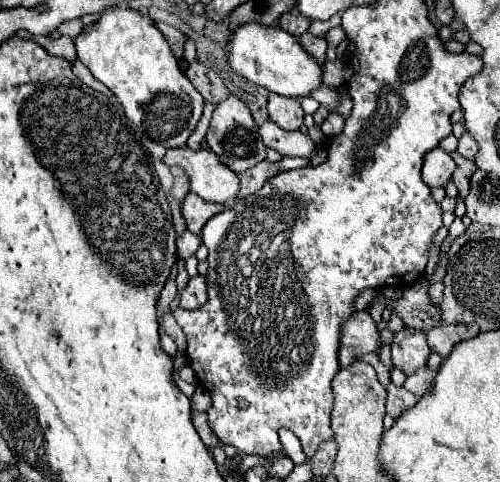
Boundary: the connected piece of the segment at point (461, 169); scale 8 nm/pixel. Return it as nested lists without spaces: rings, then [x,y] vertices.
[[[457,151],[451,153],[451,157],[453,157],[455,163],[457,163],[457,169],[455,169],[451,181],[453,181],[453,183],[457,185],[457,189],[459,189],[459,199],[465,201],[465,197],[469,195],[469,181],[471,181],[471,175],[473,175],[473,171],[477,169],[477,165],[475,165],[473,161],[469,161],[469,159],[463,159]]]

